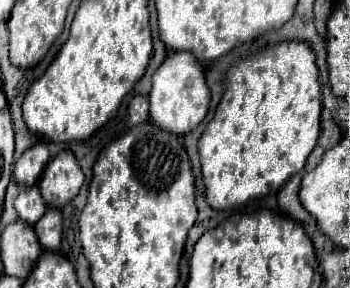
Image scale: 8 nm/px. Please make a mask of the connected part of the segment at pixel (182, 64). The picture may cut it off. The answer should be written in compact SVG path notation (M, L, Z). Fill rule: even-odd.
M172 52L162 62L162 66L152 76L152 90L150 90L150 118L162 130L170 130L170 134L184 136L192 132L208 114L210 104L210 90L206 86L204 70L196 62L194 54L190 52Z

